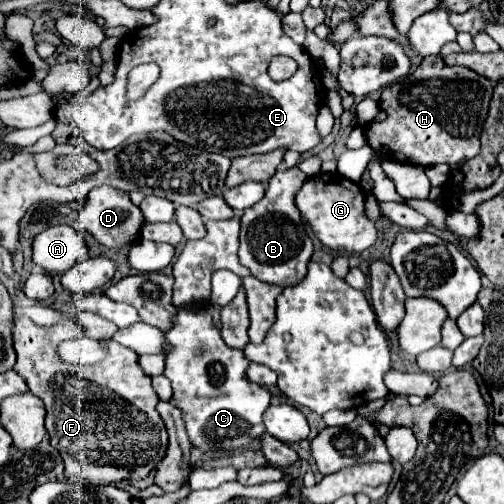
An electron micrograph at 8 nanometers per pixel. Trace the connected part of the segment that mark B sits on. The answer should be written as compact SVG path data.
M299 168L275 172L275 176L267 182L267 192L263 200L247 208L241 216L239 260L261 282L295 286L307 274L307 264L313 254L313 242L307 236L301 214L295 206L295 194L305 180L307 176Z

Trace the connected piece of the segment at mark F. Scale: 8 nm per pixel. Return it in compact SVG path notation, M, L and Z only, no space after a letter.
M25 316L17 318L13 328L17 352L15 372L25 378L31 394L45 402L45 428L51 436L51 446L61 452L69 474L77 474L89 484L119 484L123 480L137 482L155 470L155 464L163 460L167 450L167 430L155 408L159 398L151 388L151 378L137 364L137 354L117 342L109 342L109 356L97 366L69 366L61 362L55 352L59 342L79 336L83 336L83 330L75 320L55 326L37 326Z

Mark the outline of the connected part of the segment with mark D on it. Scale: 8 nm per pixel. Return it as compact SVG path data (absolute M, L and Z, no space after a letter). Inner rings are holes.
M97 186L89 192L87 200L85 200L85 206L83 210L79 212L79 218L77 218L83 228L93 234L93 238L107 246L107 248L121 248L125 244L131 244L131 240L135 240L139 236L139 228L143 226L143 214L139 212L139 208L131 202L129 194L127 192L121 192L121 190L115 190L111 186Z

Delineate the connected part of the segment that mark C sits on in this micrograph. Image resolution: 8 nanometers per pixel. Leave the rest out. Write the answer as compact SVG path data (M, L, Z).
M205 308L179 310L173 316L171 330L165 332L165 338L167 338L171 350L165 354L165 372L163 374L173 384L173 404L183 412L183 420L185 420L185 428L187 428L191 446L195 446L203 452L217 452L217 450L235 452L235 450L245 450L253 442L257 442L259 436L265 432L265 424L263 424L261 416L271 402L271 394L267 388L247 380L245 370L249 366L249 360L245 358L243 350L229 348L221 340L219 330L215 328L211 314Z

